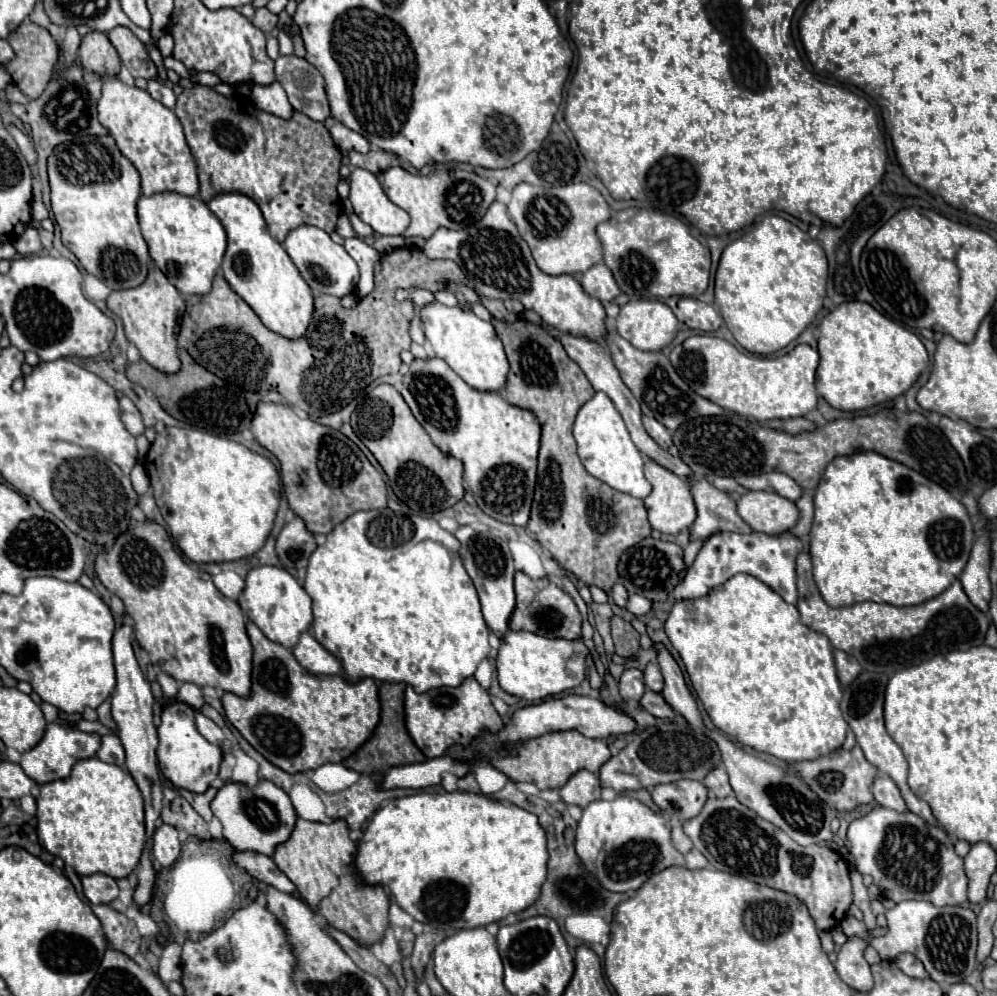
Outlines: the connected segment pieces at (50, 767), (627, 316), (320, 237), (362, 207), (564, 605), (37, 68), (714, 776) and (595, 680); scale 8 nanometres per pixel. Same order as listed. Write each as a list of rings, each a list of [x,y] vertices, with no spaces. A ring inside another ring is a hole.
[[[47,724],[43,740],[35,748],[31,748],[29,752],[23,754],[21,768],[37,784],[53,782],[53,780],[59,780],[59,778],[67,778],[69,772],[71,772],[71,768],[73,768],[73,764],[77,760],[95,756],[97,750],[99,750],[99,746],[101,746],[101,736],[97,732],[81,732],[75,726],[69,728],[69,726],[61,726],[61,724]]]
[[[631,300],[621,306],[617,332],[641,350],[661,350],[677,334],[677,318],[661,300]]]
[[[303,224],[287,234],[287,238],[283,240],[283,248],[291,256],[293,264],[297,266],[303,280],[311,286],[313,292],[329,292],[337,298],[343,298],[355,292],[359,282],[357,262],[347,254],[347,250],[341,244],[335,244],[325,230]]]
[[[353,170],[349,200],[355,214],[381,236],[403,234],[409,226],[409,214],[387,198],[379,180],[369,170]]]
[[[515,572],[515,594],[517,604],[509,618],[511,630],[527,630],[545,638],[565,638],[565,640],[577,640],[581,636],[581,624],[583,616],[577,610],[573,598],[563,592],[557,584],[553,584],[549,578],[533,580],[523,572]]]
[[[23,22],[11,36],[9,36],[9,44],[15,50],[15,58],[7,64],[7,70],[11,72],[15,84],[19,86],[19,90],[23,94],[27,94],[29,98],[37,98],[41,96],[41,92],[45,90],[45,86],[49,84],[51,76],[53,76],[53,66],[57,62],[57,44],[53,40],[53,36],[33,24],[33,22]]]
[[[715,766],[715,770],[711,770],[705,778],[703,784],[717,796],[717,798],[725,798],[725,796],[733,796],[733,790],[729,788],[729,778],[725,776],[725,770],[721,766]]]
[[[591,653],[590,656],[587,656],[586,663],[588,666],[588,678],[590,685],[593,688],[599,689],[602,685],[603,678],[597,672]]]

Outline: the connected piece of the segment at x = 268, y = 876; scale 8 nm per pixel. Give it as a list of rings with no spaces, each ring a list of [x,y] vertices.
[[[235,852],[233,860],[239,866],[243,866],[251,876],[255,876],[259,882],[265,882],[285,894],[293,894],[293,896],[301,898],[295,884],[275,866],[271,856],[265,856],[259,852]]]

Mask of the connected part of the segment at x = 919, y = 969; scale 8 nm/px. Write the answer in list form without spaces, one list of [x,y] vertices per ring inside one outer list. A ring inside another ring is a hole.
[[[901,954],[895,958],[895,964],[901,968],[901,972],[905,972],[907,976],[913,976],[913,978],[921,978],[925,976],[927,978],[927,972],[921,964],[921,960],[917,960],[913,954]]]

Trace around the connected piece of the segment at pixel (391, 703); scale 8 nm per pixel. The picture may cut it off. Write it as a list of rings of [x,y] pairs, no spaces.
[[[383,682],[379,684],[379,702],[381,702],[381,720],[377,724],[377,728],[373,730],[371,738],[361,744],[349,758],[345,758],[345,766],[351,770],[357,770],[359,774],[373,774],[373,772],[385,772],[393,766],[401,766],[401,764],[415,764],[415,762],[423,762],[425,756],[423,752],[413,744],[413,740],[407,734],[405,728],[405,714],[403,714],[403,692],[405,692],[405,684],[389,684]]]

